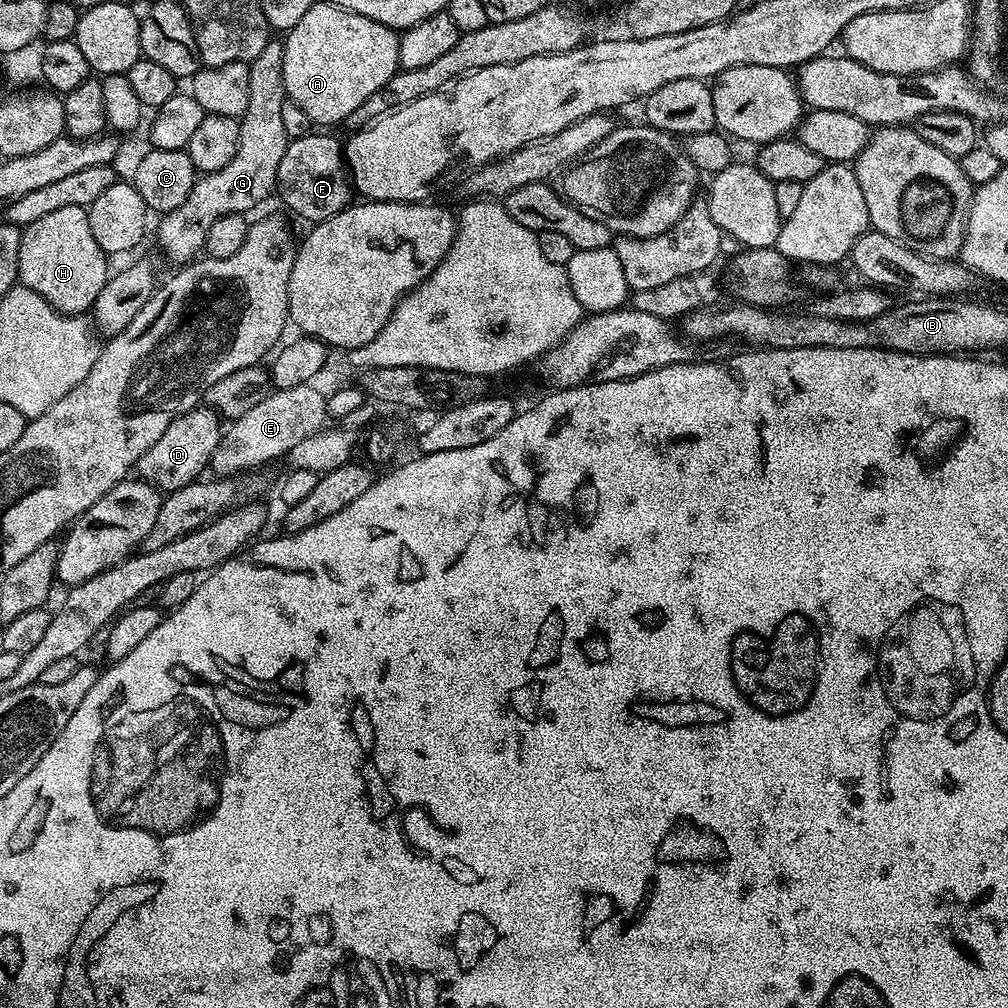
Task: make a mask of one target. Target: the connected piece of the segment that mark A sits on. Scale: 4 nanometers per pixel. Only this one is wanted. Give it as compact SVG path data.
M318 2L306 10L304 17L298 21L298 26L287 29L282 43L282 78L284 79L284 94L291 103L297 104L311 118L313 125L337 124L343 125L344 119L370 94L385 91L390 78L400 68L398 62L398 42L400 37L397 29L382 26L382 22L374 22L370 18L362 18L362 14L354 14L350 10L342 10L331 2Z

